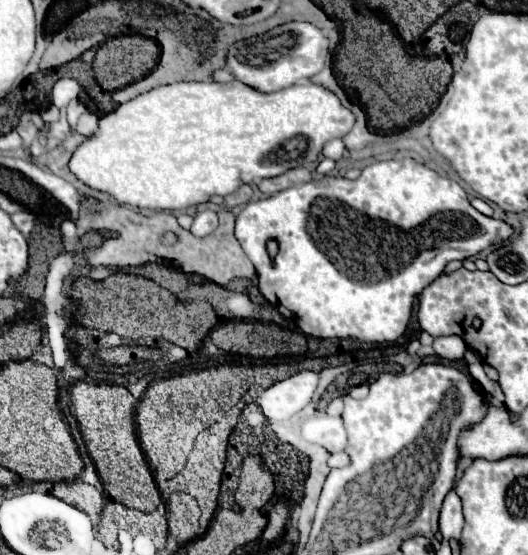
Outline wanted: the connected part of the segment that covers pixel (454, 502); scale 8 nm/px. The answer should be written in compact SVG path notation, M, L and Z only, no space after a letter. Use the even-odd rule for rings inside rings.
M451 490L445 496L443 508L441 508L441 518L439 518L439 530L443 534L443 538L459 538L461 536L461 528L463 528L463 506L461 506L461 498Z

